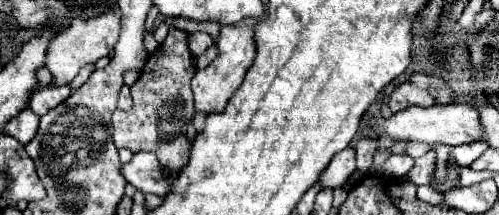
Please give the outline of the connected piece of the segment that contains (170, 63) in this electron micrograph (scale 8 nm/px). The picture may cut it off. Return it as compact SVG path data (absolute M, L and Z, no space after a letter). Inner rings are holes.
M169 27L169 35L155 53L149 55L141 77L131 85L133 109L123 113L113 113L113 139L115 143L125 143L131 153L151 151L163 165L165 177L173 177L189 159L191 143L187 139L187 125L195 115L191 77L195 75L195 59L187 47L187 33L177 27Z

